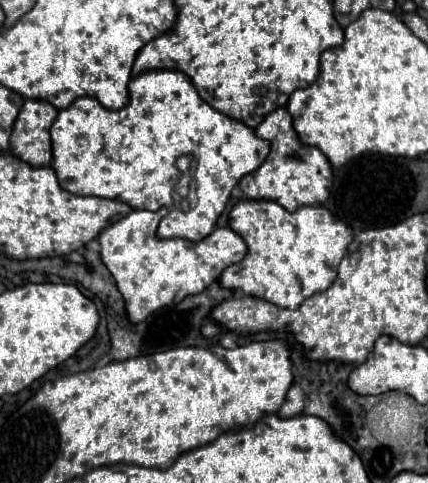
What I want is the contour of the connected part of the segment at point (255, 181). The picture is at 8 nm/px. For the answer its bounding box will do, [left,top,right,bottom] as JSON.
[239,108,333,212]

